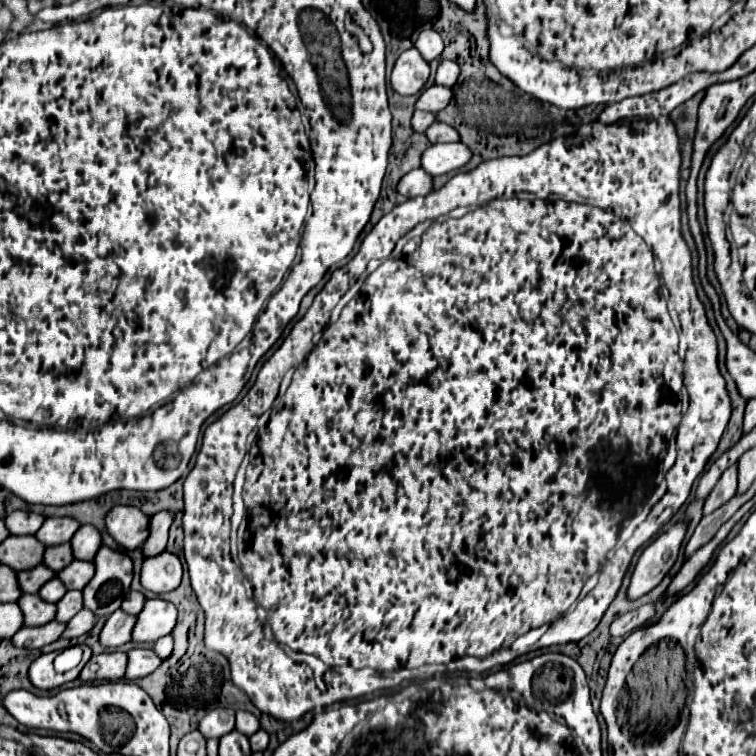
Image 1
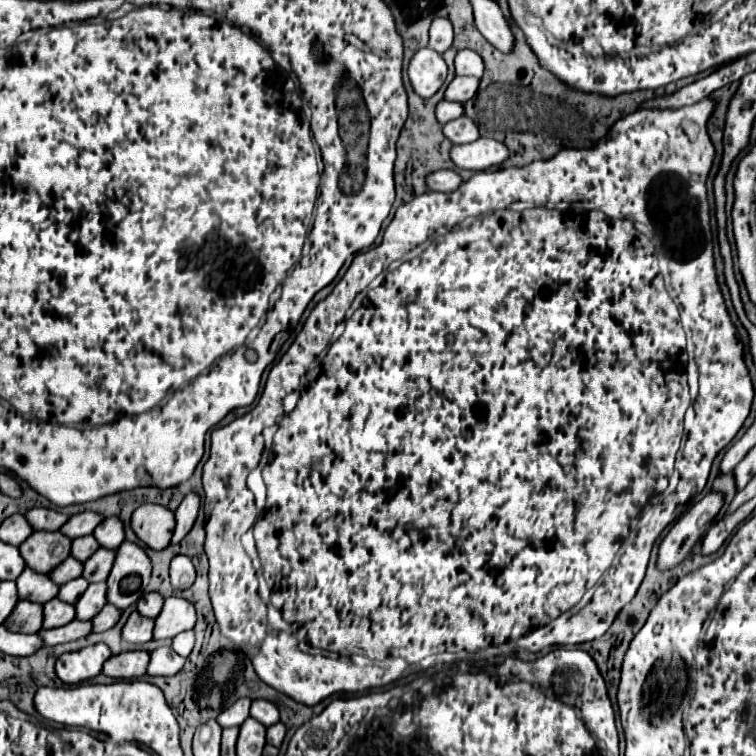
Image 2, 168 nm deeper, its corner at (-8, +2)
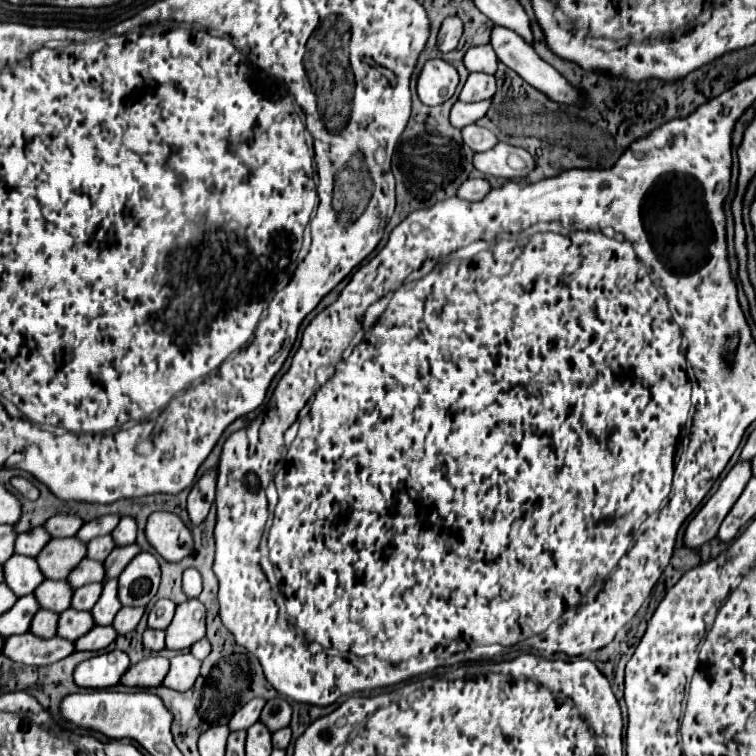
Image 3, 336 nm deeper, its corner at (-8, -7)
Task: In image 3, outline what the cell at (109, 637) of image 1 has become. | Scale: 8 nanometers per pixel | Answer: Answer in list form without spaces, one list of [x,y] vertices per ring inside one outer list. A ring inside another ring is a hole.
[[[147,628],[143,632],[143,650],[147,652],[159,652],[165,648],[165,632],[163,630],[151,630]]]

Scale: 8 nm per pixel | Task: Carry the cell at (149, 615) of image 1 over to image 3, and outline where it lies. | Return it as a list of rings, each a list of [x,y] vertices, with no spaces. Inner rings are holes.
[[[187,600],[177,606],[171,624],[165,628],[165,646],[185,650],[205,636],[205,606],[199,600]]]

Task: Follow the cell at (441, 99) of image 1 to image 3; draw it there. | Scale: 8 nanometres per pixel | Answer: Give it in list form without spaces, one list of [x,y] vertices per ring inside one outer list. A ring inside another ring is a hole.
[[[473,72],[467,78],[467,82],[459,94],[459,100],[463,100],[463,102],[489,100],[493,94],[495,94],[495,76],[489,76],[483,72]]]

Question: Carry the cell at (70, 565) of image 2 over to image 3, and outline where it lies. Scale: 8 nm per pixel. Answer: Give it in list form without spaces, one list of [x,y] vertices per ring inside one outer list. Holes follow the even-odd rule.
[[[83,558],[77,564],[77,568],[73,568],[73,572],[67,576],[67,582],[71,584],[73,590],[77,590],[79,586],[85,586],[85,584],[91,584],[91,582],[101,582],[103,574],[105,572],[103,572],[103,564],[101,562]]]

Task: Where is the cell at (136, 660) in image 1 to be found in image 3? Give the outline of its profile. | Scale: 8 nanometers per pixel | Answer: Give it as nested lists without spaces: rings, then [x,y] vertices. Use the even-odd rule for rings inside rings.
[[[177,654],[169,662],[171,662],[171,666],[169,666],[167,676],[163,678],[163,686],[179,690],[179,692],[189,690],[193,686],[195,678],[199,676],[201,662],[195,660],[191,654]]]

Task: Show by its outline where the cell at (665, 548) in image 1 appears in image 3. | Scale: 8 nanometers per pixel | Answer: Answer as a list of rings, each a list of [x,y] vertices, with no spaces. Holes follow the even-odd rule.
[[[749,462],[735,464],[731,472],[725,476],[721,482],[719,490],[703,504],[703,508],[691,518],[685,536],[683,536],[683,546],[689,550],[699,550],[703,544],[711,542],[717,536],[717,530],[737,498],[741,496],[745,484],[751,478],[751,468]]]

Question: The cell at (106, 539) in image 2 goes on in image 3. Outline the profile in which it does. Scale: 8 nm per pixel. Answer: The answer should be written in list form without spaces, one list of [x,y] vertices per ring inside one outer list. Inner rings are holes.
[[[123,516],[121,522],[117,524],[117,528],[111,532],[111,538],[115,540],[115,546],[127,546],[135,542],[135,534],[137,534],[137,524],[131,516]]]

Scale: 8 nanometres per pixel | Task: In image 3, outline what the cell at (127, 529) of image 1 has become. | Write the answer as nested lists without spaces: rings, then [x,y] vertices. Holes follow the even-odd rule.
[[[153,512],[147,518],[145,538],[167,562],[179,562],[193,552],[189,528],[171,512]]]

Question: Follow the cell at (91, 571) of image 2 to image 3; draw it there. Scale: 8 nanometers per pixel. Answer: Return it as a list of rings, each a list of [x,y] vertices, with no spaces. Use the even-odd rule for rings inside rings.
[[[131,544],[131,546],[127,546],[127,548],[115,548],[115,550],[107,556],[107,560],[103,562],[103,566],[107,568],[107,576],[105,576],[103,584],[105,584],[107,580],[117,578],[119,572],[123,572],[123,568],[125,568],[137,554],[139,554],[139,546],[137,546],[137,544]]]

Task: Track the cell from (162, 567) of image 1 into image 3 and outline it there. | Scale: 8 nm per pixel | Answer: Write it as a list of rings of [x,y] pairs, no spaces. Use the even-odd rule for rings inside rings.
[[[187,568],[183,572],[183,592],[187,598],[197,598],[201,594],[201,574],[195,568]]]

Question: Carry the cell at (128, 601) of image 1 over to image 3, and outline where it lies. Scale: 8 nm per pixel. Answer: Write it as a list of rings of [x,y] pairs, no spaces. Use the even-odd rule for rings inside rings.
[[[157,600],[149,612],[147,626],[157,628],[157,630],[165,630],[173,618],[173,612],[175,612],[175,604],[171,600]]]

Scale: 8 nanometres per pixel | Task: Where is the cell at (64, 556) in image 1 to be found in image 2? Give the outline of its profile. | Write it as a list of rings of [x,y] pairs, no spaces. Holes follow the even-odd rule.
[[[87,535],[87,537],[79,537],[79,539],[73,539],[73,547],[71,547],[71,555],[79,561],[87,561],[95,551],[99,549],[99,543],[93,535]]]

